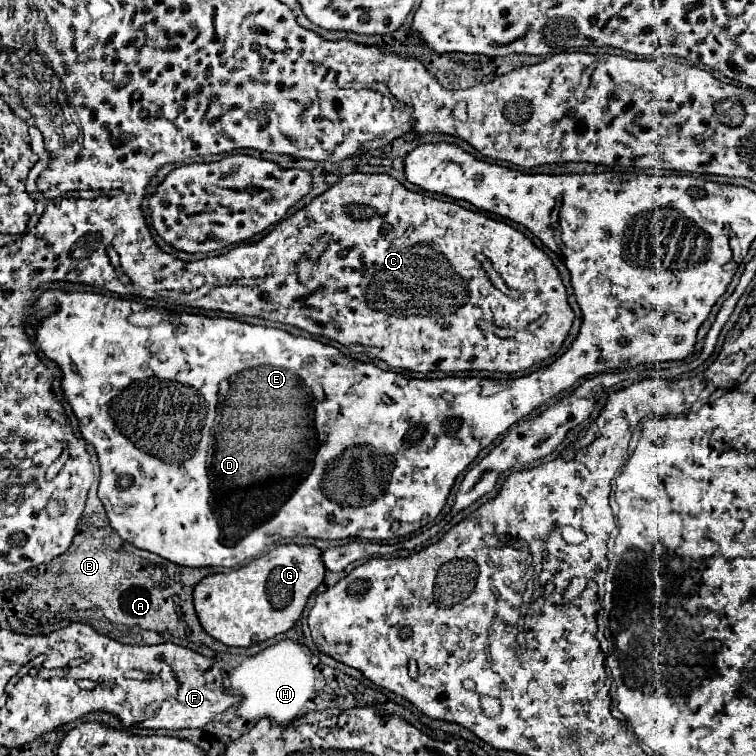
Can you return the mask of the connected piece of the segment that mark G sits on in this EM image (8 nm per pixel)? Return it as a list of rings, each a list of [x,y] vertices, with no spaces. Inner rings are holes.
[[[282,544],[268,554],[252,560],[250,564],[230,570],[224,574],[210,574],[202,578],[194,588],[194,608],[202,628],[226,646],[252,646],[256,642],[274,638],[276,634],[288,632],[300,618],[308,596],[322,584],[326,568],[320,560],[320,550],[316,546],[296,546]]]

